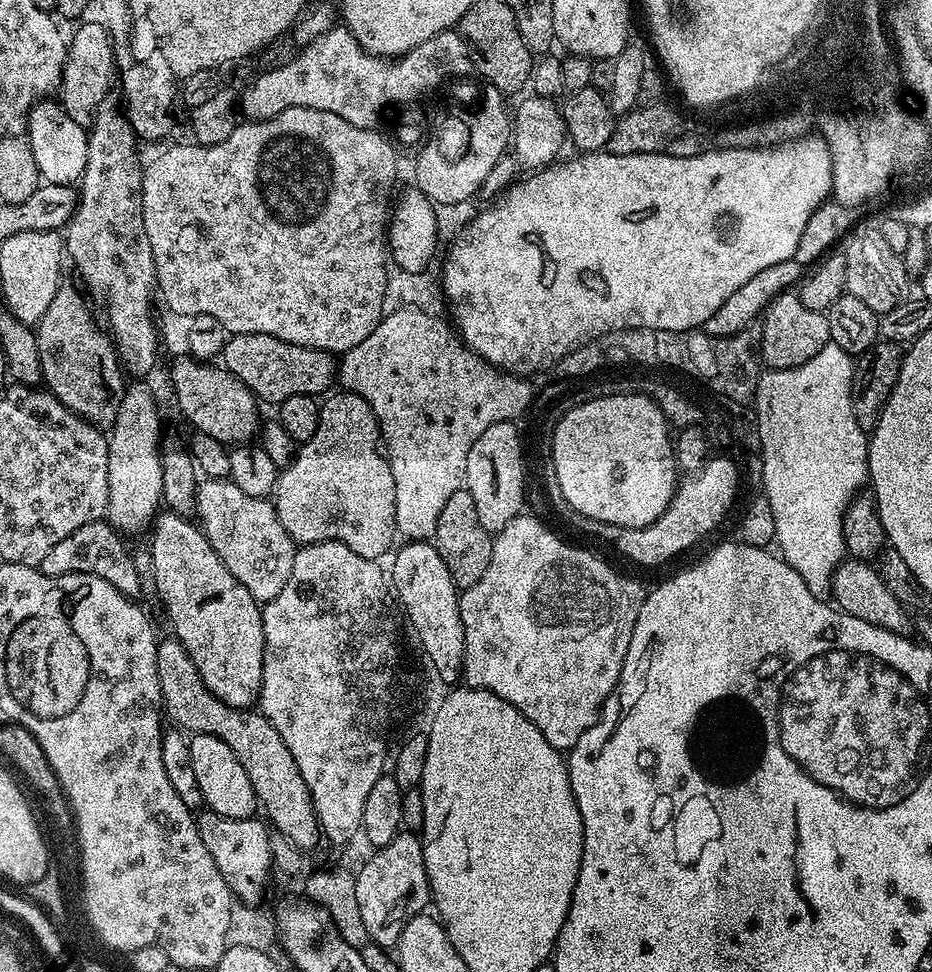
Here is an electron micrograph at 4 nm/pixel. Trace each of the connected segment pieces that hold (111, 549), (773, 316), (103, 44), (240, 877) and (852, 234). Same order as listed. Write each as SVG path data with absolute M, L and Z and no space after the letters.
M107 519L95 520L86 526L78 526L74 534L66 534L62 542L57 542L48 551L46 558L42 558L39 570L47 576L65 576L66 574L94 574L123 596L139 597L139 584L137 571L134 570L132 552L123 544L121 533L115 531Z
M792 290L780 293L765 307L759 329L758 356L769 369L802 366L802 362L810 362L822 346L830 343L827 315L802 306L799 295Z
M81 23L82 26L68 44L68 59L64 62L64 77L60 79L58 99L64 109L85 130L92 127L92 118L102 98L114 84L114 53L108 32L97 24Z
M201 811L196 816L198 838L202 838L202 846L210 850L210 858L214 858L214 866L218 866L218 874L226 878L226 886L232 891L239 903L256 906L261 903L264 891L268 888L268 875L273 875L273 862L270 850L270 828L263 819L255 820L251 815L246 818L226 818L217 812Z
M856 224L844 237L842 251L846 258L846 291L854 294L854 298L859 298L861 302L866 302L870 310L877 314L889 312L903 300L909 299L910 277L904 265L904 257L890 250L890 245L880 232L872 232L872 228L861 228Z

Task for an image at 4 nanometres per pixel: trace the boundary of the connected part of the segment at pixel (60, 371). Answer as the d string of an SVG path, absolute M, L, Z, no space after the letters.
M61 283L54 294L54 302L50 302L46 314L42 314L42 318L34 325L40 369L44 375L42 384L75 416L81 416L87 424L92 424L95 428L108 430L118 418L118 410L122 406L122 398L126 391L126 383L124 384L126 373L120 363L120 357L116 355L116 345L111 335L101 325L101 329L96 325L96 320L88 309L89 301L85 293L75 283L73 284Z

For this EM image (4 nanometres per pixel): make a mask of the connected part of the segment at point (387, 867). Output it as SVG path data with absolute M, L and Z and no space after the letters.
M401 830L386 846L375 849L373 856L355 873L359 913L371 943L391 949L410 918L429 907L430 893L424 861L424 846L417 833Z

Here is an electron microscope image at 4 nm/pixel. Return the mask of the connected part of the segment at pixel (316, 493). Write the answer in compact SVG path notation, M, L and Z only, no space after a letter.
M333 391L327 397L329 400L321 403L314 438L299 445L292 461L279 469L274 493L278 522L282 522L286 534L290 534L297 546L337 540L350 546L354 554L362 554L362 558L380 560L393 551L398 540L394 518L394 474L388 465L387 455L383 451L376 452L376 447L381 447L382 437L374 410L370 410L358 394L339 391Z

